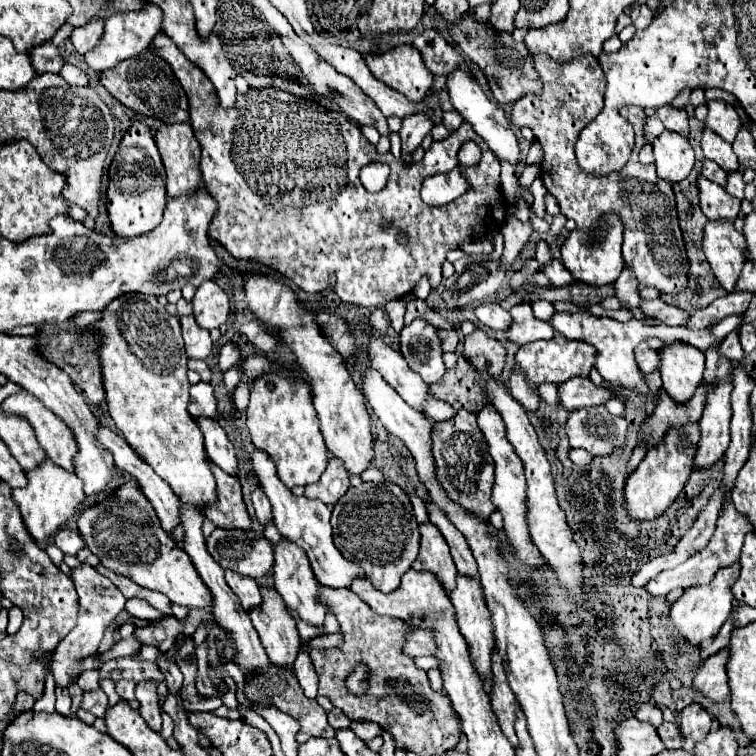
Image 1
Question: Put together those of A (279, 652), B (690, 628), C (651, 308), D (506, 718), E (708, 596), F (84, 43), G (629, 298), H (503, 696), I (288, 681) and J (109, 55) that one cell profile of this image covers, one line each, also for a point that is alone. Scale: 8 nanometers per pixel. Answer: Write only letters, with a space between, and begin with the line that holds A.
A
B E
C
D H
F
G
I
J

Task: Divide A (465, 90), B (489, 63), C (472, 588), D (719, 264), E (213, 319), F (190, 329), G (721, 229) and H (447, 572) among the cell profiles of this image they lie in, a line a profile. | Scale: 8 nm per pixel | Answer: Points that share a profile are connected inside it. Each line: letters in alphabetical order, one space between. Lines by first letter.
A
B
C
D G
E
F
H

